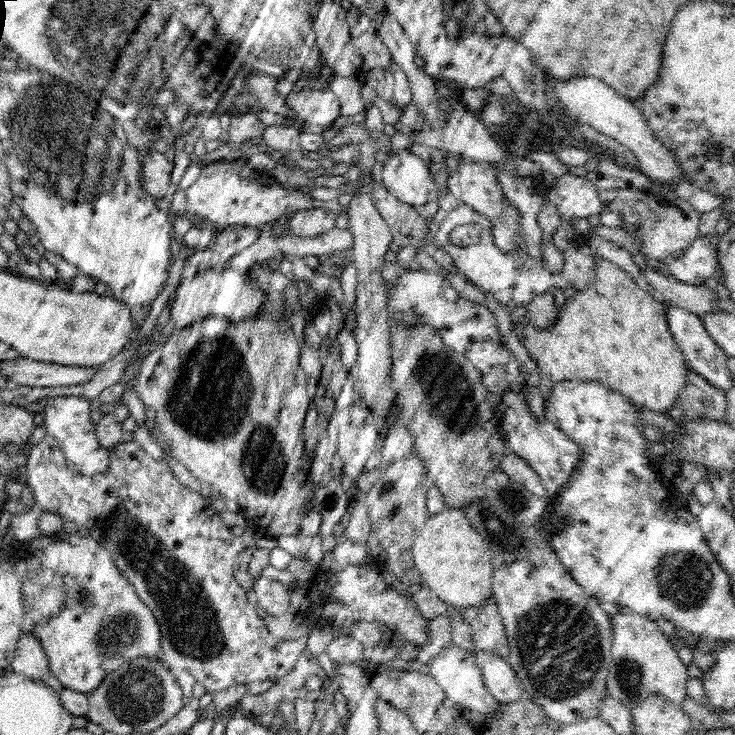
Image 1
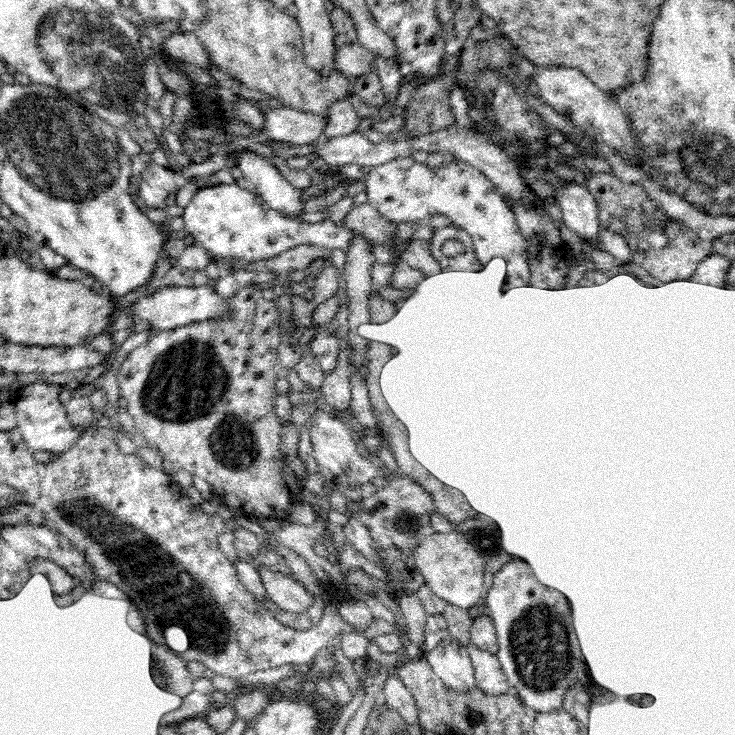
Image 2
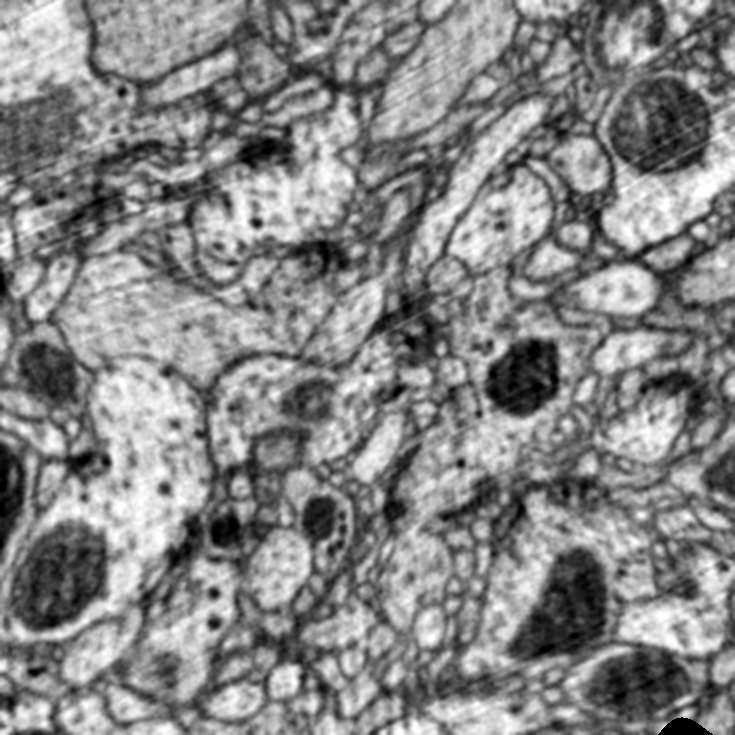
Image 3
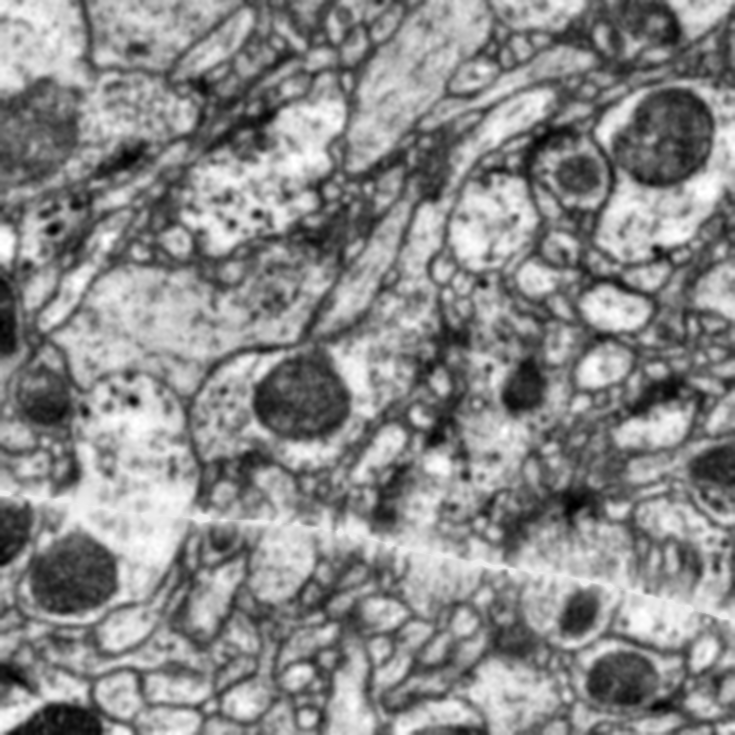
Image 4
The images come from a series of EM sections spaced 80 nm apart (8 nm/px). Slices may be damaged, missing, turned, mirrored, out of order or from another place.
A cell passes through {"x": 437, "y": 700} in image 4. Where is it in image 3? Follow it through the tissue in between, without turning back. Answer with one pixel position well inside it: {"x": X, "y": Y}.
{"x": 424, "y": 734}

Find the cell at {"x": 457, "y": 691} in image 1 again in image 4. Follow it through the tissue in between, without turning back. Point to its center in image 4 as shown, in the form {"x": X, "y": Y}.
{"x": 295, "y": 678}

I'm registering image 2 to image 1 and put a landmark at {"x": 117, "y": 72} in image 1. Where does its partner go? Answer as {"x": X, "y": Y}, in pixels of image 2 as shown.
{"x": 109, "y": 87}

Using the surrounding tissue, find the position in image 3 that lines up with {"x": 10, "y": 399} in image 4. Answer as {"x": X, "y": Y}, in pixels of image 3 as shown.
{"x": 17, "y": 372}

